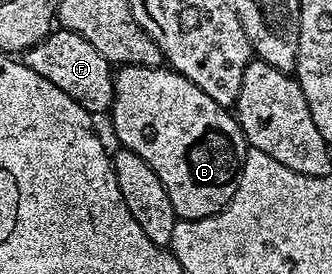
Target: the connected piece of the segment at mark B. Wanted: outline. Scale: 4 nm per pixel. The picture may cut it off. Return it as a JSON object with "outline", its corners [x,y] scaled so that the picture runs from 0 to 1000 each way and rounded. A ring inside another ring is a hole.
{"outline":[[[500,241],[358,245],[325,434],[343,449],[352,522],[422,562],[470,620],[470,650],[482,650],[533,799],[627,796],[711,708],[747,536],[714,420],[693,394],[639,372],[602,314],[539,263]]]}

